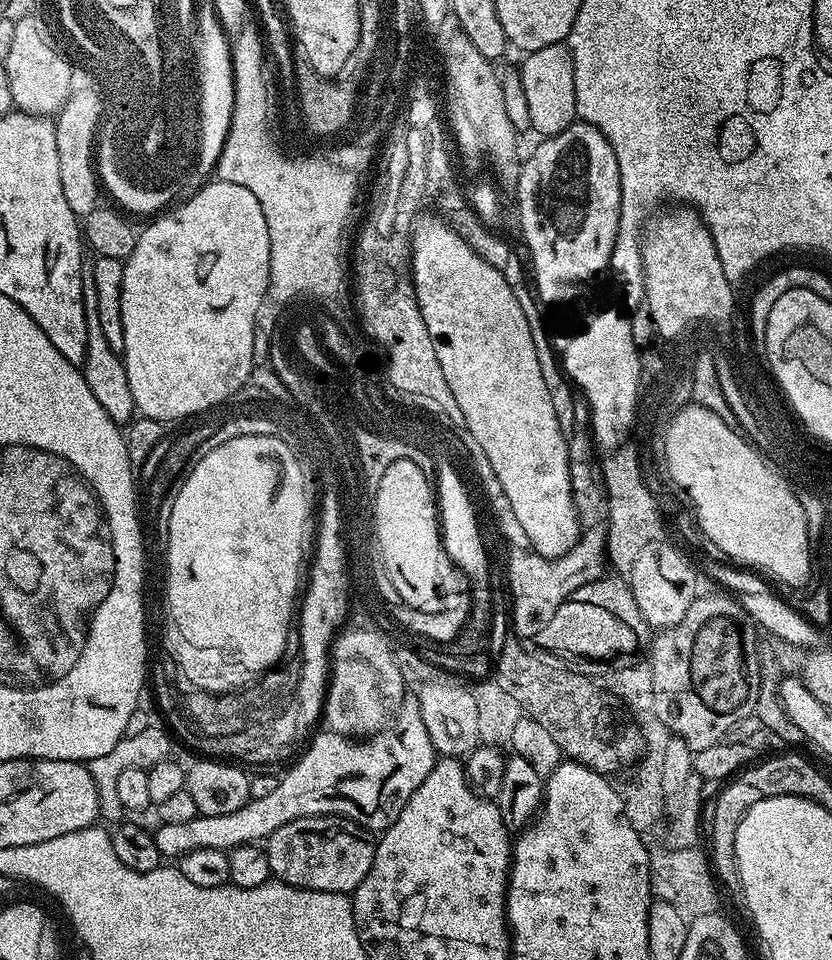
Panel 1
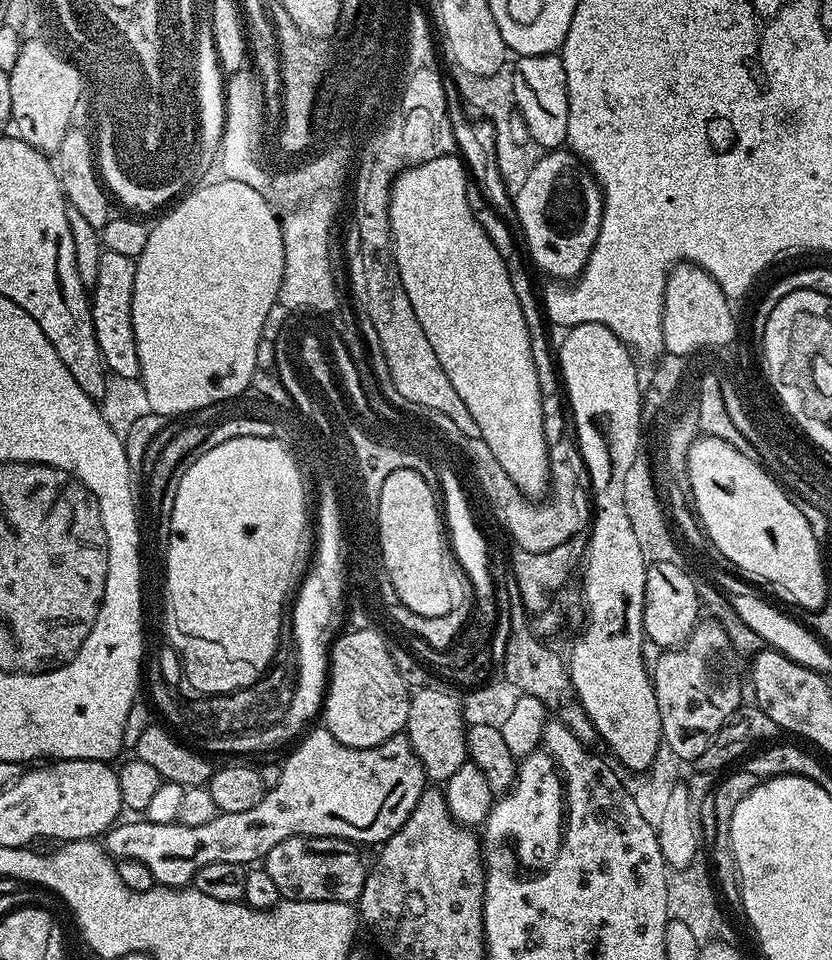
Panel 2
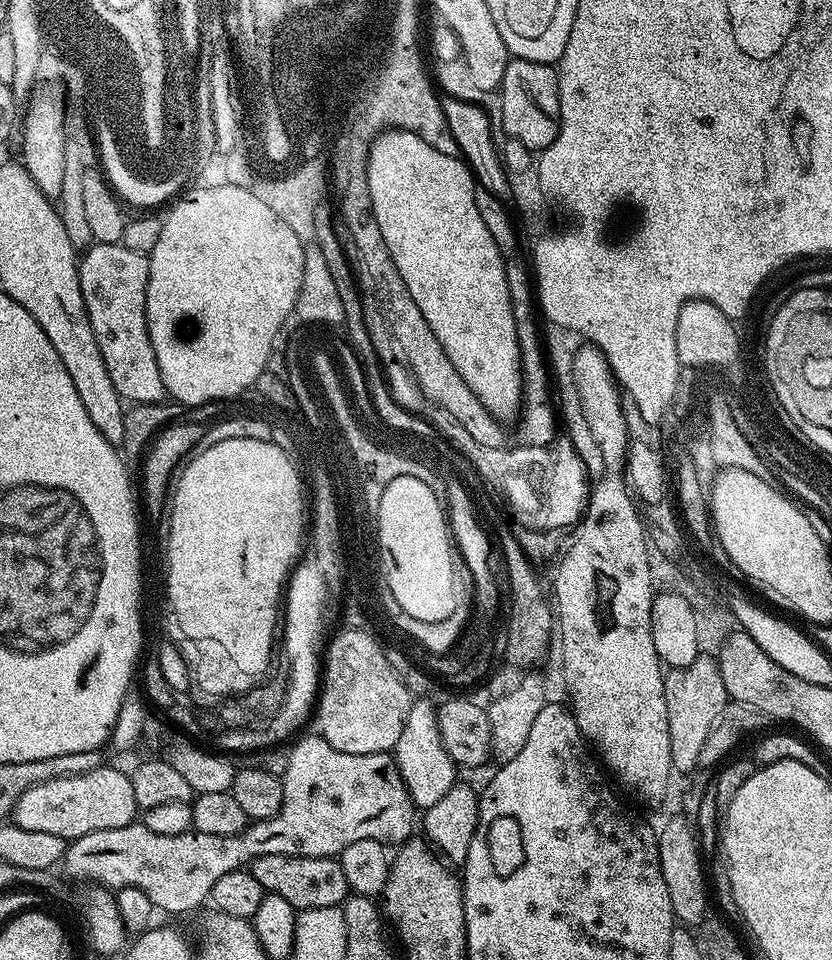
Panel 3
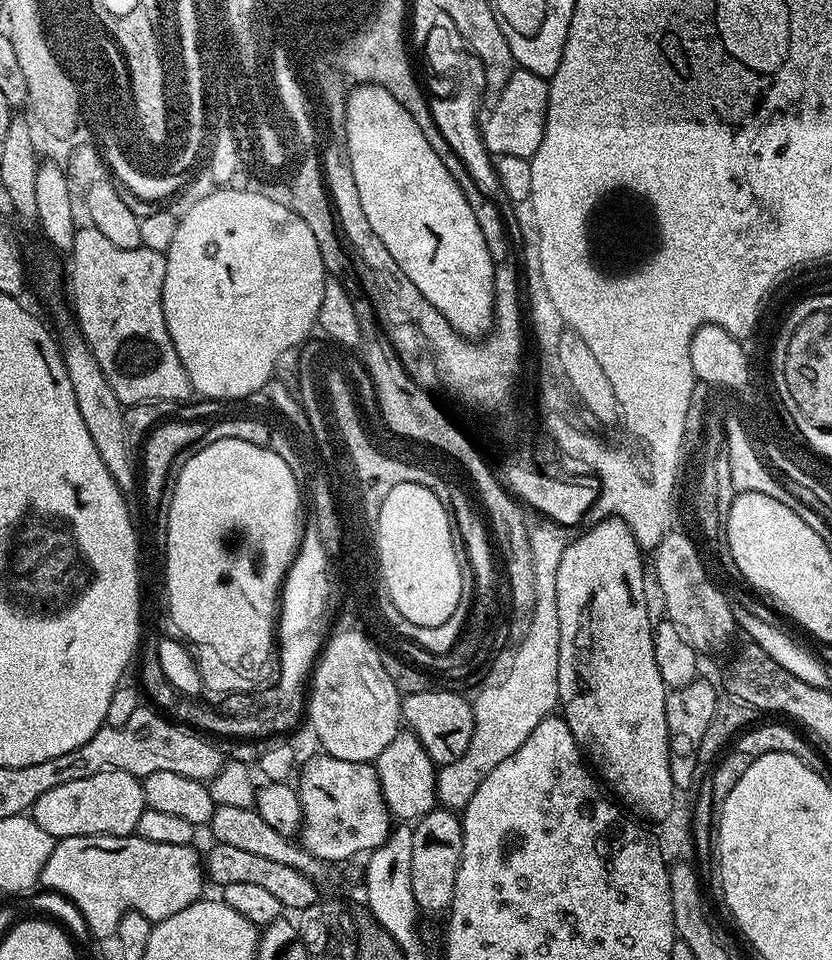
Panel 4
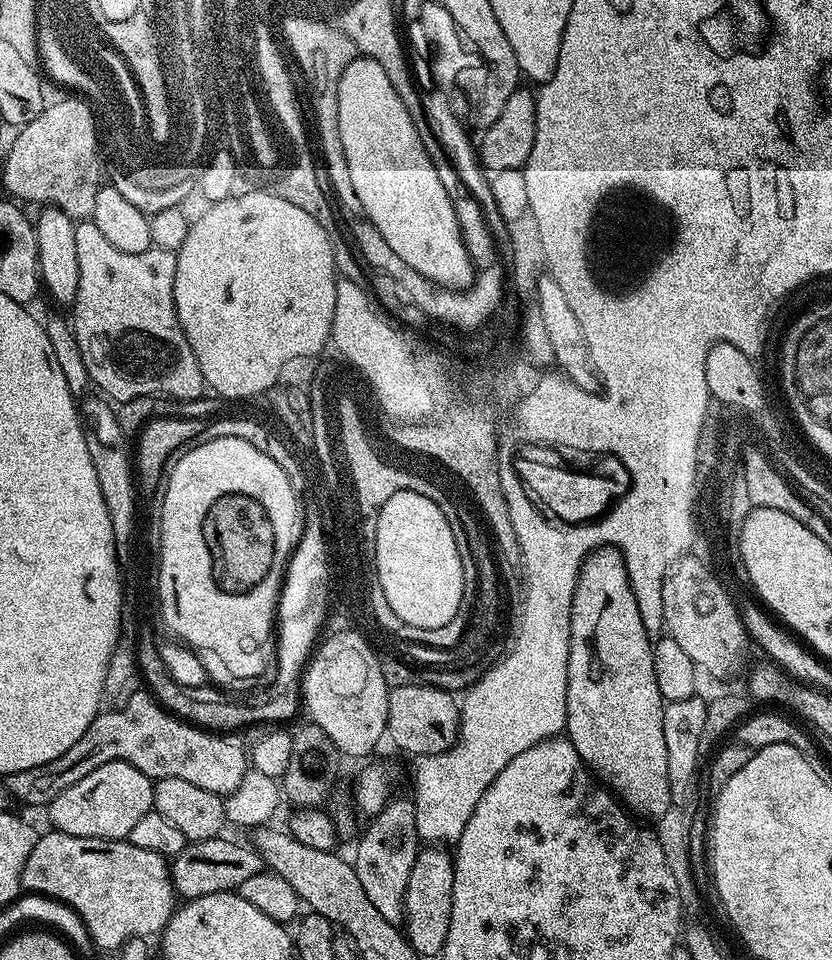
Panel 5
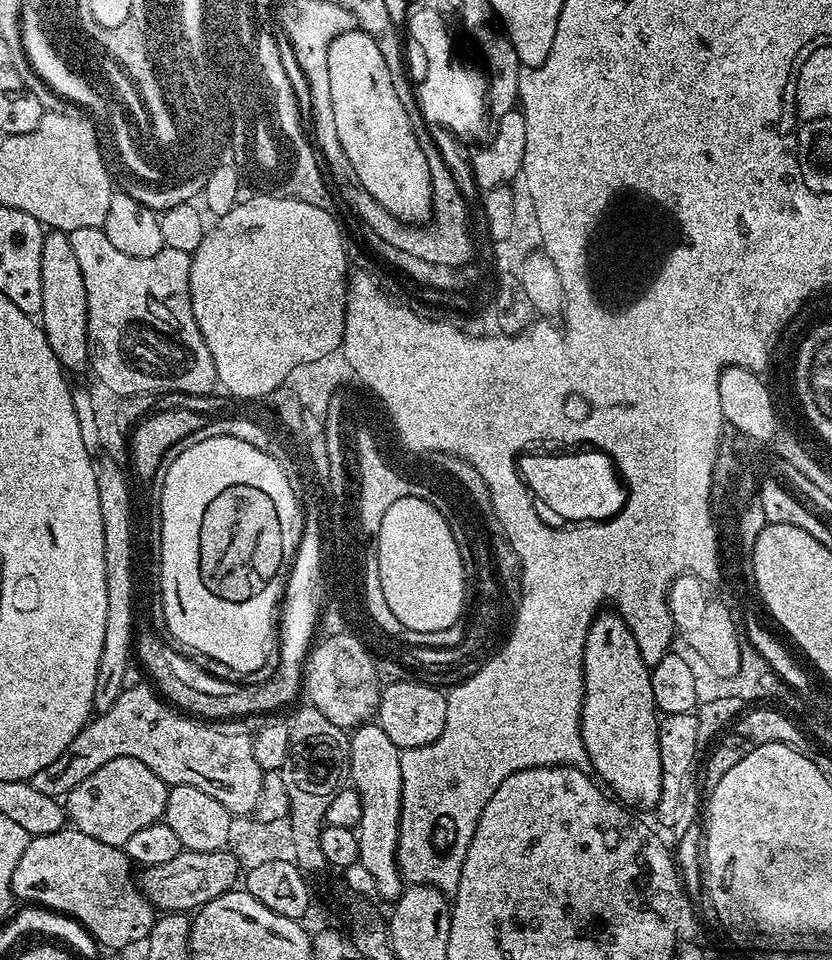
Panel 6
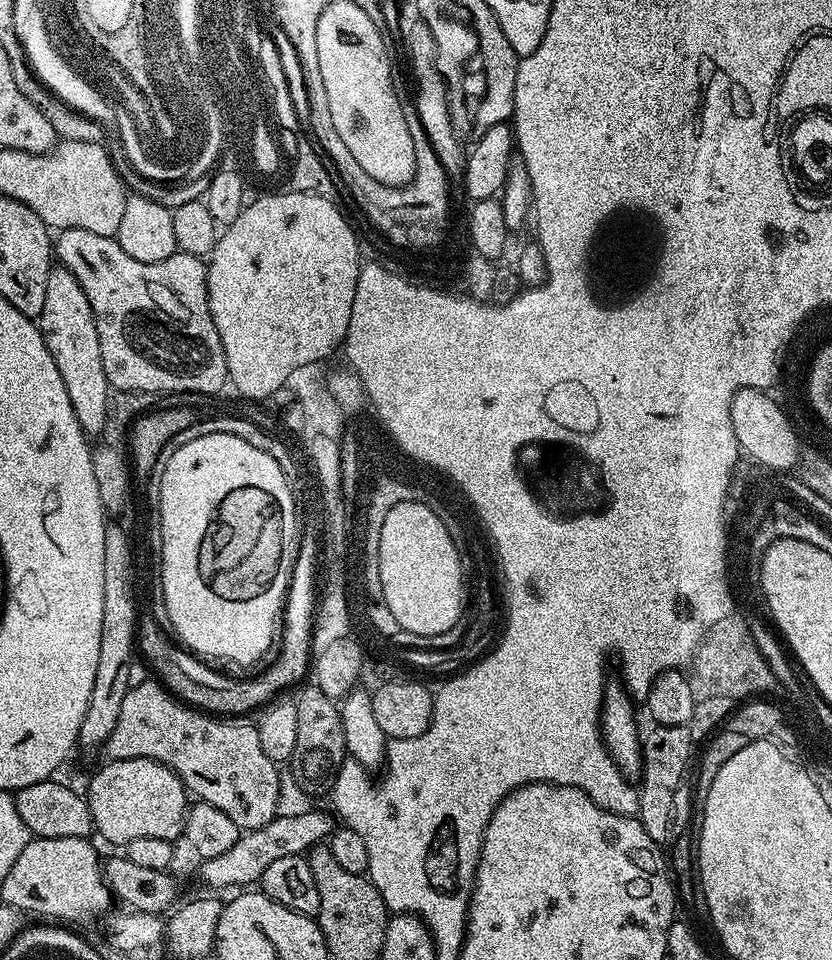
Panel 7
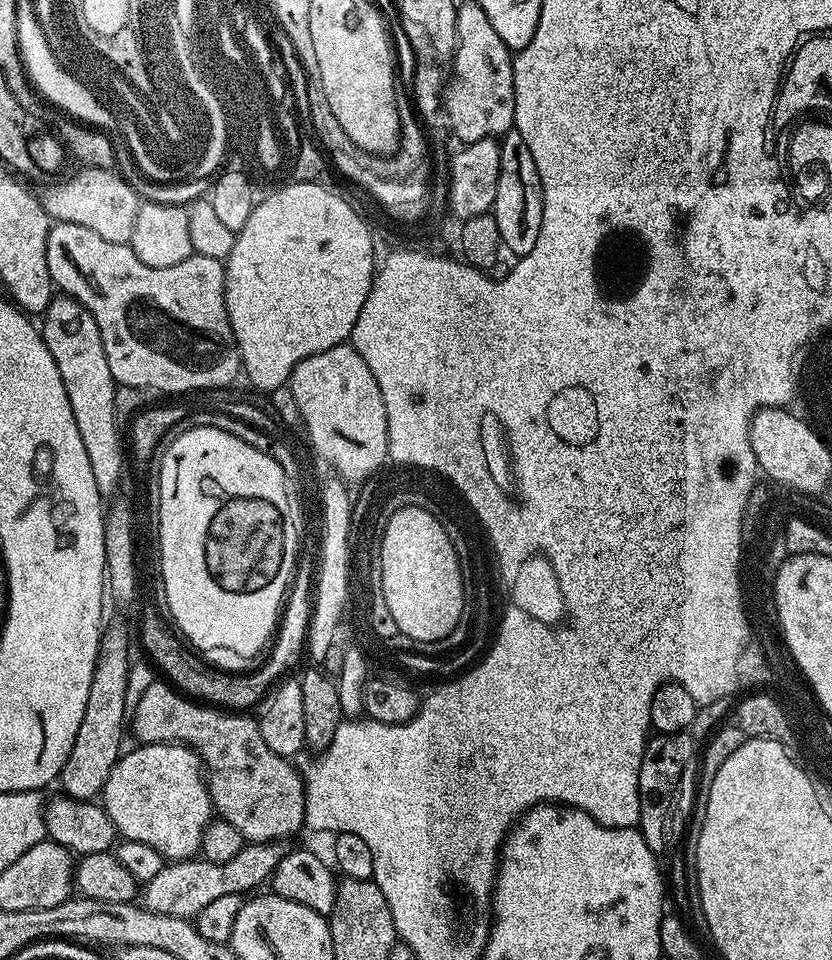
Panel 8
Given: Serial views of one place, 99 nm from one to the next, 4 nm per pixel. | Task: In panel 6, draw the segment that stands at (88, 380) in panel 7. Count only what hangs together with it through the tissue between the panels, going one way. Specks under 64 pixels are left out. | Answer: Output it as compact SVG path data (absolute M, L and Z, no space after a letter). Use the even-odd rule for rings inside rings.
M48 230L42 242L42 310L38 323L50 342L50 350L58 358L61 368L69 373L89 367L88 362L88 307L86 306L86 282L82 282L82 270L78 258L70 246L67 232Z

